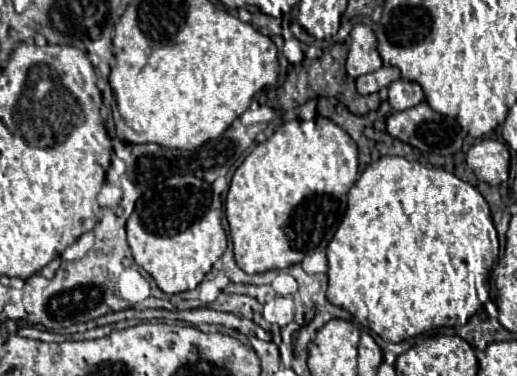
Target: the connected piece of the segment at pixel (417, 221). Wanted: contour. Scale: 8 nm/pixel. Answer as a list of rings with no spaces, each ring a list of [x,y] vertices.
[[[383,157],[383,159],[377,159],[375,163],[371,163],[361,173],[357,183],[351,187],[351,191],[349,191],[349,205],[347,205],[345,217],[343,217],[335,237],[327,245],[327,257],[325,257],[323,251],[317,251],[313,255],[307,255],[303,259],[303,263],[301,263],[301,267],[303,267],[305,273],[327,273],[327,299],[331,303],[335,303],[337,307],[343,307],[345,311],[349,311],[363,327],[369,327],[371,331],[375,331],[383,341],[399,343],[399,341],[403,341],[407,337],[415,337],[415,335],[427,333],[431,329],[461,327],[461,325],[465,325],[471,319],[471,315],[475,315],[475,311],[479,307],[482,307],[490,299],[488,279],[491,267],[494,266],[499,258],[499,240],[489,209],[487,201],[483,199],[483,195],[473,185],[457,179],[453,173],[447,173],[445,169],[425,167],[425,165],[417,163],[417,161],[411,163],[405,157]]]

